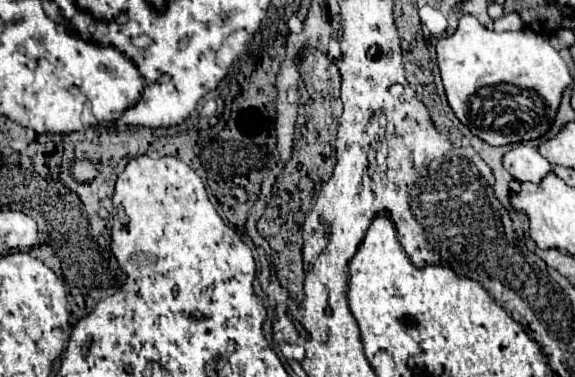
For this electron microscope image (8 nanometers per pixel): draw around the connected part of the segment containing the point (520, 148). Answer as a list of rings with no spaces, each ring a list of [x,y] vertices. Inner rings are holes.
[[[523,143],[513,145],[513,149],[503,157],[503,165],[521,183],[539,183],[547,173],[553,171],[551,163],[537,149]]]

